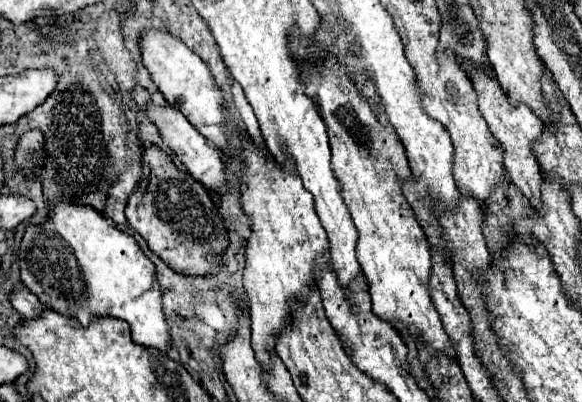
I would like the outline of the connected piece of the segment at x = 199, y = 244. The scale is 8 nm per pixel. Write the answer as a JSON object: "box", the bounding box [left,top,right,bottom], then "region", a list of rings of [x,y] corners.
{"box":[126,145,228,275],"region":[[[142,145],[142,179],[138,183],[138,189],[128,197],[126,219],[142,235],[150,251],[162,257],[162,261],[166,261],[170,267],[178,269],[178,273],[192,273],[192,275],[218,273],[220,257],[228,247],[228,231],[226,231],[224,219],[220,217],[210,193],[198,181],[194,181],[190,173],[176,169],[170,155],[166,155],[156,145],[150,145],[150,147]]]}

